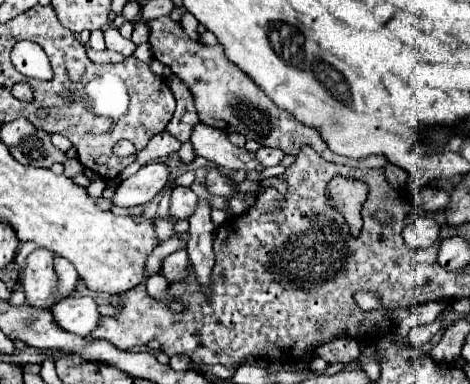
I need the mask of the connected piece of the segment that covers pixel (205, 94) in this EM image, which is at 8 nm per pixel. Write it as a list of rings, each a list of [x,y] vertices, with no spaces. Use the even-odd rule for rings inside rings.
[[[169,17],[147,21],[151,33],[149,33],[149,45],[153,51],[153,57],[165,63],[179,79],[183,79],[193,93],[195,109],[199,115],[199,121],[221,129],[223,133],[241,133],[247,139],[253,139],[265,147],[277,147],[287,155],[297,155],[303,145],[311,145],[325,161],[337,163],[337,165],[349,165],[349,167],[385,167],[389,161],[381,155],[371,155],[361,161],[339,157],[321,139],[321,135],[307,125],[301,125],[295,121],[287,111],[279,109],[263,91],[259,85],[253,83],[253,79],[243,73],[235,63],[231,63],[221,45],[203,45],[199,41],[189,39],[189,35],[183,31],[181,23],[171,21]]]

